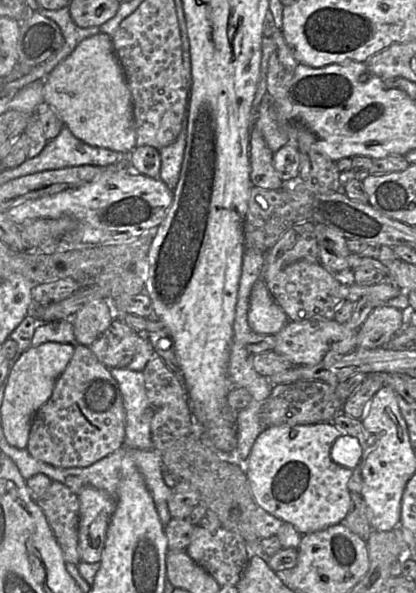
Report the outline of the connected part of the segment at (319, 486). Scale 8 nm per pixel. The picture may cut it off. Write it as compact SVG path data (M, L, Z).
M333 421L264 428L244 463L257 505L292 524L302 535L341 523L350 508L348 481L354 471L332 459L332 446L342 435L342 430Z

